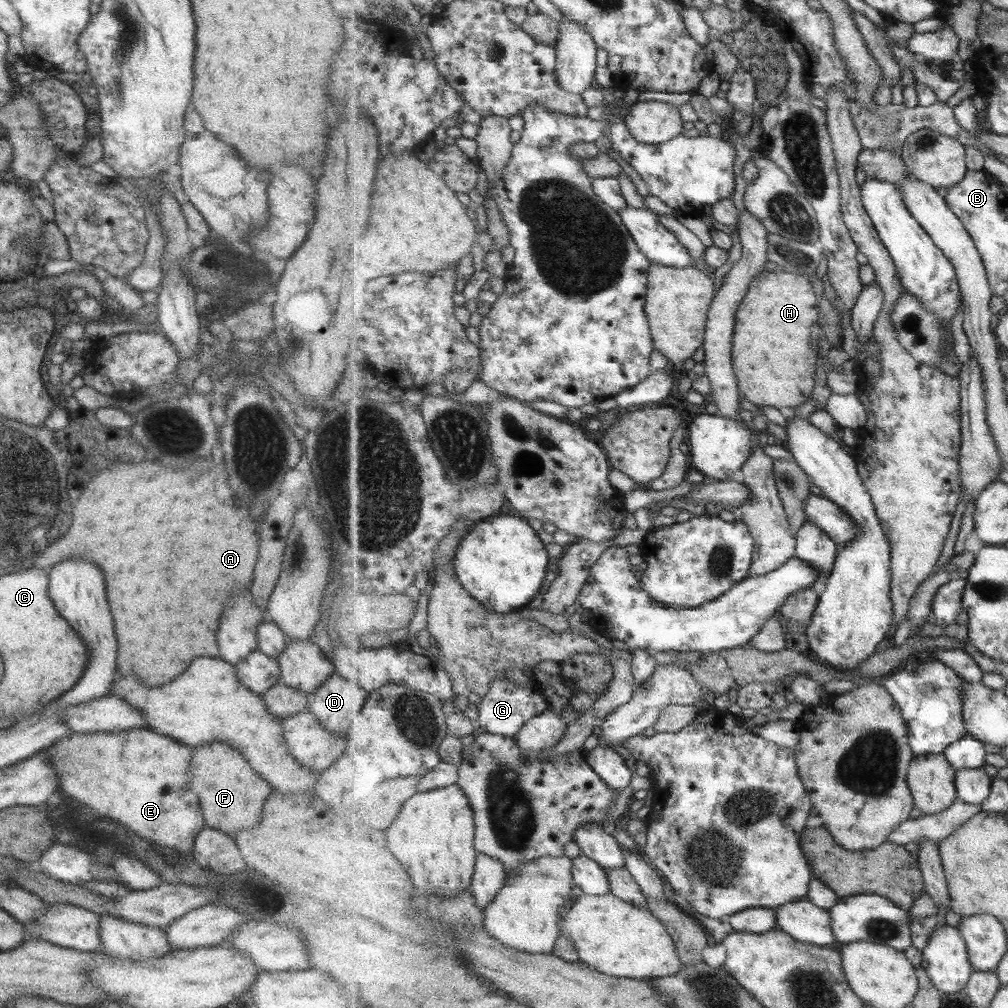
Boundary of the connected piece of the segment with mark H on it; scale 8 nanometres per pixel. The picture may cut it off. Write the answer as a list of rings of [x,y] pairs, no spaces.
[[[782,269],[774,271],[759,272],[759,275],[753,279],[749,292],[745,296],[745,300],[741,302],[739,310],[737,310],[737,332],[735,332],[735,340],[733,340],[733,362],[737,364],[737,378],[741,380],[741,392],[745,394],[745,398],[756,405],[763,408],[763,406],[772,406],[779,408],[797,408],[804,402],[809,401],[813,388],[815,388],[815,374],[817,374],[817,350],[819,350],[819,336],[821,336],[821,328],[819,328],[819,300],[817,292],[813,290],[813,284],[809,282],[808,275],[798,275]]]

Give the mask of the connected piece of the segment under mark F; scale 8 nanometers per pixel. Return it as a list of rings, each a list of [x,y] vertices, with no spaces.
[[[213,740],[192,747],[192,750],[188,768],[191,774],[189,784],[197,796],[207,827],[233,836],[237,830],[257,826],[261,818],[261,806],[271,794],[271,786],[251,770],[243,755],[229,743]]]

